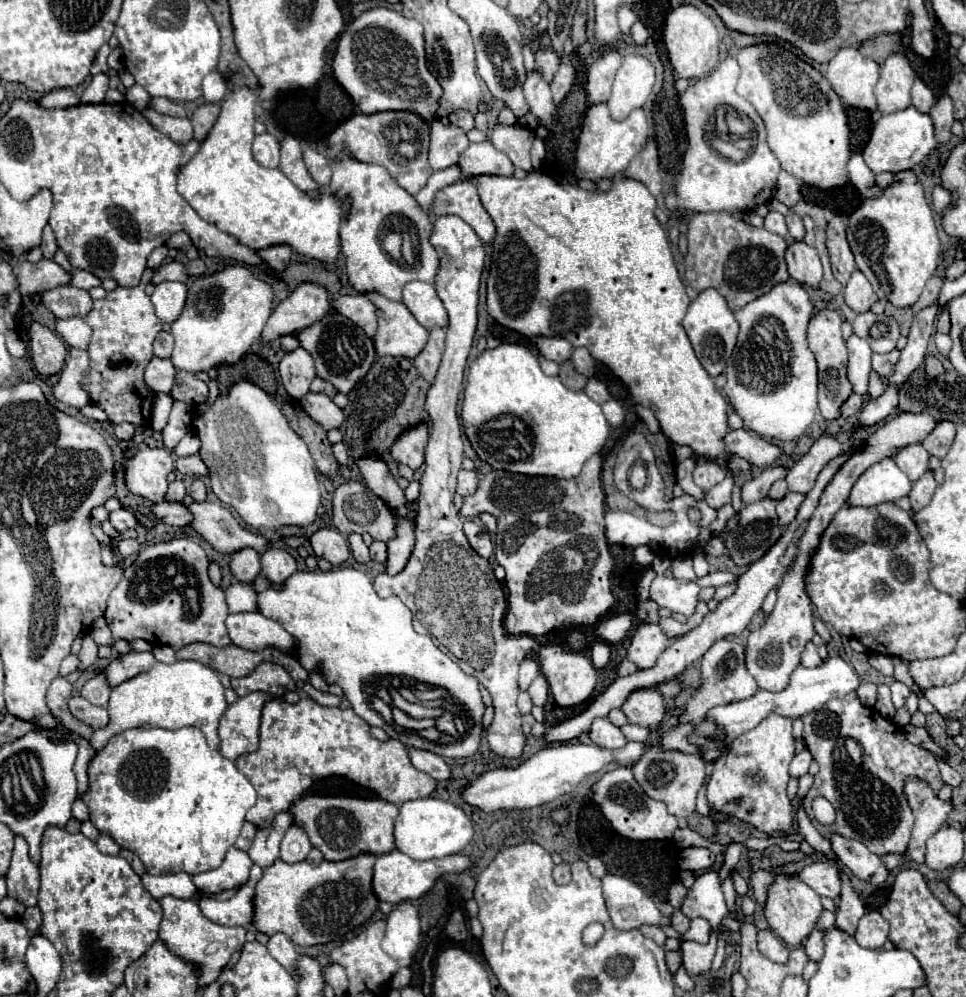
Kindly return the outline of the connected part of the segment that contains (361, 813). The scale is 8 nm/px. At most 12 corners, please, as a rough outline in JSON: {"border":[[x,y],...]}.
{"border":[[306,796],[290,814],[326,860],[394,850],[398,806]]}

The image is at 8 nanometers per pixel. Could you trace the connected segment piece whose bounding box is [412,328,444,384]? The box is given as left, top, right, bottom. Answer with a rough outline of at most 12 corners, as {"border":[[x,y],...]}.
{"border":[[430,330],[424,352],[412,360],[428,384],[434,382],[442,354],[444,330]]}

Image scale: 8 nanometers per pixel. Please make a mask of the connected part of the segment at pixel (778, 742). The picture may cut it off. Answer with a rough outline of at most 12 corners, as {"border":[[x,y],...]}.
{"border":[[770,714],[716,760],[708,802],[792,828],[792,720]]}

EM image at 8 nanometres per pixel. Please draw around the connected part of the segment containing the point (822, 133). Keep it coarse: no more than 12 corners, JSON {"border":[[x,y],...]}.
{"border":[[776,44],[738,52],[736,92],[780,166],[842,188],[852,156],[830,82]]}

